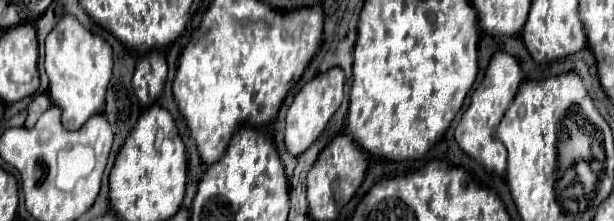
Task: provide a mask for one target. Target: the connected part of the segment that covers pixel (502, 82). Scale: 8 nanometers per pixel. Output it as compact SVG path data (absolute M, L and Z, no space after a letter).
M497 51L489 61L483 81L471 95L471 105L467 107L467 111L463 113L463 117L455 129L455 141L459 143L459 147L469 157L473 157L477 163L481 163L487 171L493 171L499 175L505 173L507 157L505 157L505 145L497 137L497 125L499 125L509 101L513 99L513 93L517 93L521 81L523 81L523 77L521 77L519 61L513 55Z

